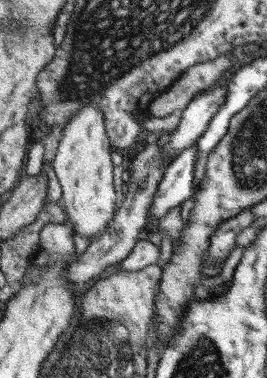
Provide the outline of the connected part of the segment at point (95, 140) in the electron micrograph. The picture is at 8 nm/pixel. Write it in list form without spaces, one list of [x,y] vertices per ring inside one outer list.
[[[82,106],[62,129],[52,166],[62,188],[60,203],[72,222],[75,234],[95,242],[114,218],[116,188],[112,174],[114,164],[110,159],[113,148],[104,128],[104,114],[96,106]]]

